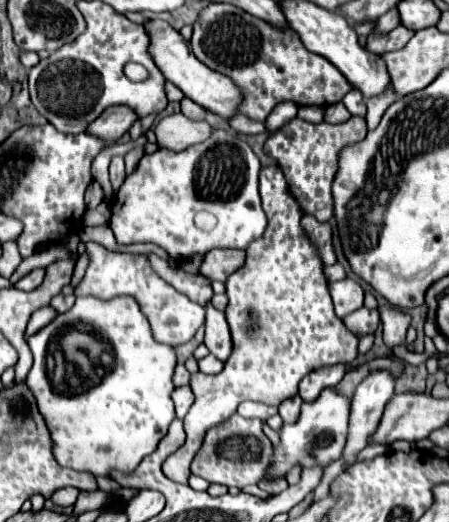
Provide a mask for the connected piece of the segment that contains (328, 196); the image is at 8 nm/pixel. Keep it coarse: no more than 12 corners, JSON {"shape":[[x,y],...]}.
{"shape":[[298,117],[264,143],[304,215],[332,219],[336,157],[366,119]]}

